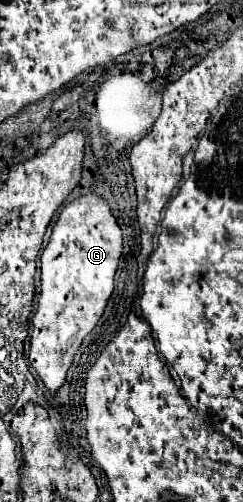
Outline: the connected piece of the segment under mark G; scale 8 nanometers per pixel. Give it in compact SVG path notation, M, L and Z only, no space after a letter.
M85 194L61 210L49 244L41 254L41 296L29 344L29 364L49 392L63 386L83 338L103 316L113 294L113 276L121 250L121 228L103 198Z

